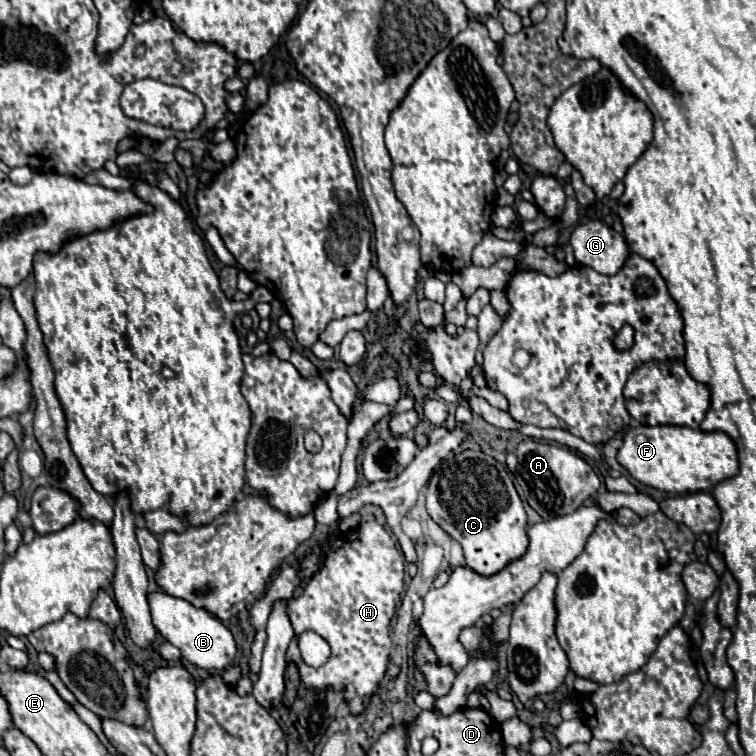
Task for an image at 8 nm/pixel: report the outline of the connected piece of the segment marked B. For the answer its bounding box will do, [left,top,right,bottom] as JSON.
[148,592,236,672]

